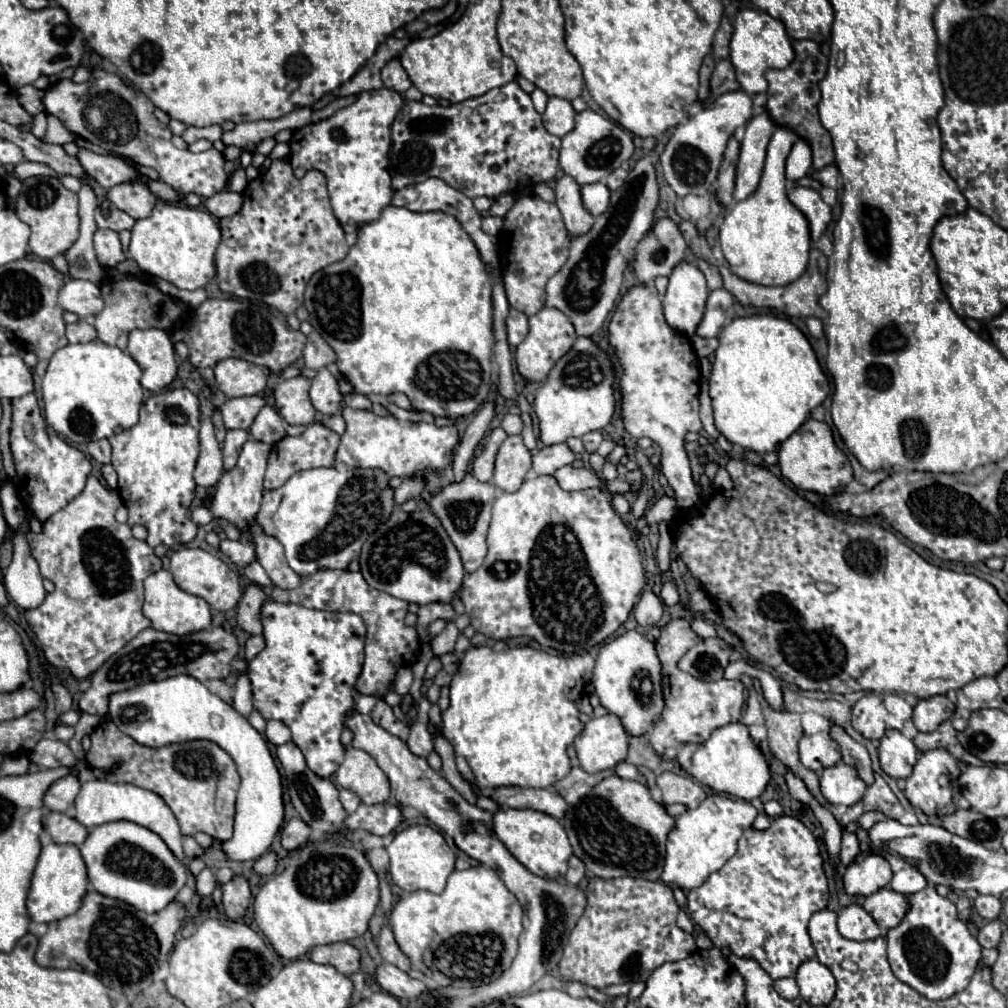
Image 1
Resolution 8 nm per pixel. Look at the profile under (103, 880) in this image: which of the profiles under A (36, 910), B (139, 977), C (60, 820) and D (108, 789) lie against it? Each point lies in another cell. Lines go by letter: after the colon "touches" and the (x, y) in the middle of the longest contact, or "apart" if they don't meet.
A: touches (85, 866)
B: touches (130, 904)
C: touches (85, 838)
D: touches (144, 828)

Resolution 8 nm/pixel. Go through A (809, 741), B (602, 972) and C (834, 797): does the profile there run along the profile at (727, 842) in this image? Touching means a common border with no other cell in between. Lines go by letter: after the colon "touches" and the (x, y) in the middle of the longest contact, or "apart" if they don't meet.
A: apart
B: touches (666, 883)
C: apart

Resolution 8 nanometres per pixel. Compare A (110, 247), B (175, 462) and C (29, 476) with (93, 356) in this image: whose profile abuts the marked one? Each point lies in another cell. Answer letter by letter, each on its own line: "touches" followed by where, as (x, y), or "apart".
A: apart
B: touches (133, 424)
C: touches (42, 413)

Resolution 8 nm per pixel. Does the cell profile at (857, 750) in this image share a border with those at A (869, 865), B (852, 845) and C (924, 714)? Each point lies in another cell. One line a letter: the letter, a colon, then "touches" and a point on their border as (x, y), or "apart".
A: apart
B: apart
C: apart

